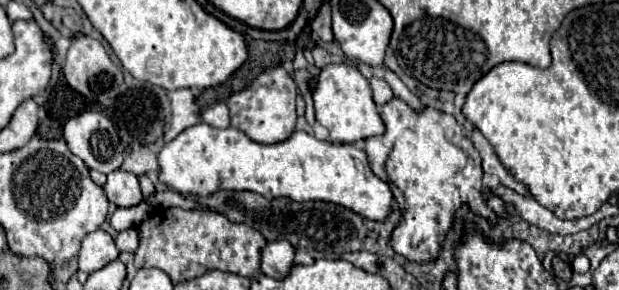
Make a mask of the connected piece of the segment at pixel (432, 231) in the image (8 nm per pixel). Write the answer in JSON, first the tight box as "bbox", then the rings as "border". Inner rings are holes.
{"bbox":[380,97,496,263],"border":[[[398,97],[384,103],[380,115],[388,129],[386,137],[394,141],[386,161],[388,183],[394,183],[404,195],[404,221],[394,229],[390,241],[396,253],[418,263],[436,259],[444,235],[452,225],[454,211],[464,203],[478,215],[496,219],[494,211],[486,205],[490,189],[482,187],[480,153],[472,141],[464,137],[462,127],[452,115],[436,109],[418,113]]]}

